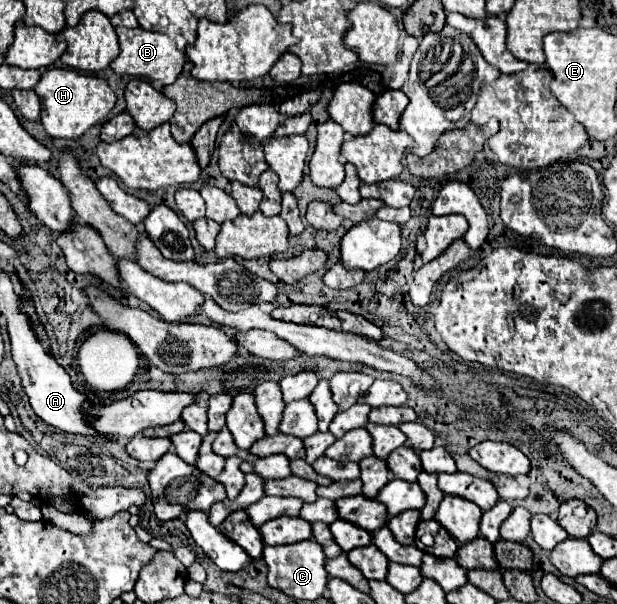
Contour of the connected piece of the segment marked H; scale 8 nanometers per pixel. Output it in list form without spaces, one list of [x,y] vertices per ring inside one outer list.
[[[48,68],[40,82],[34,86],[44,110],[42,126],[52,138],[78,138],[94,124],[106,120],[116,104],[116,94],[106,84],[106,80],[82,74],[70,68]]]

